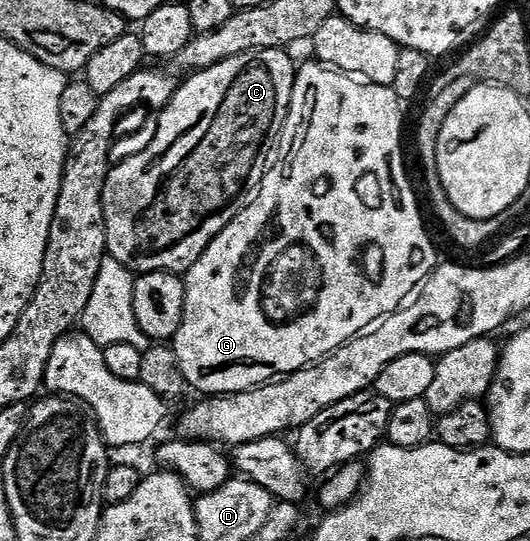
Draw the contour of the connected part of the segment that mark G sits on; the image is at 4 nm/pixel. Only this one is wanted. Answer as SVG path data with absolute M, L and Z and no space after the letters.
M318 60L310 61L296 69L293 96L287 109L287 118L283 122L287 126L287 134L282 134L283 154L279 154L279 166L271 170L271 178L267 178L263 194L238 221L233 220L224 225L223 231L211 241L206 252L191 265L185 275L187 303L183 323L173 339L173 349L188 387L192 391L200 390L203 396L252 390L255 386L272 381L276 376L286 376L312 362L320 362L338 346L344 346L357 332L361 332L365 324L396 309L408 297L407 286L411 292L418 291L437 265L435 246L427 235L427 226L423 223L415 190L403 167L403 114L399 111L399 97L389 86L373 86L341 70L333 70Z

